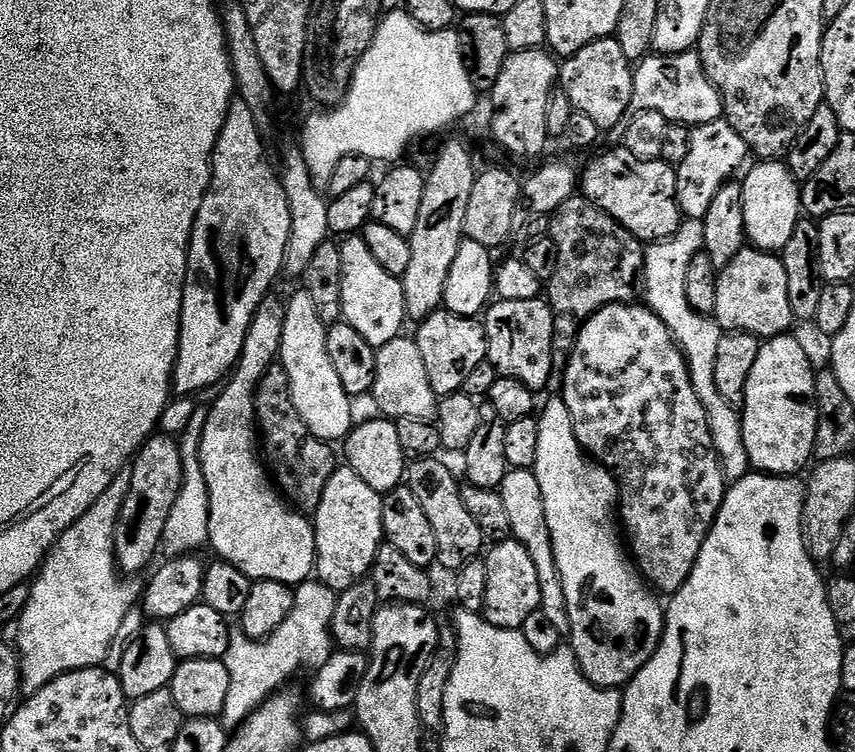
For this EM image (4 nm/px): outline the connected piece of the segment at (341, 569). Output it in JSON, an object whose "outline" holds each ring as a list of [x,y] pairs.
{"outline":[[[347,466],[337,467],[336,473],[326,482],[322,502],[314,514],[316,529],[315,579],[336,593],[350,590],[371,573],[372,563],[381,544],[385,543],[382,526],[384,498],[371,486],[366,486],[358,474]]]}

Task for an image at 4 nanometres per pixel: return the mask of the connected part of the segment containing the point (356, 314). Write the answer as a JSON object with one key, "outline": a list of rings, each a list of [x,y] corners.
{"outline":[[[363,235],[349,236],[340,244],[342,254],[343,323],[354,326],[370,346],[379,350],[405,331],[404,285],[401,277],[390,274],[374,258]]]}

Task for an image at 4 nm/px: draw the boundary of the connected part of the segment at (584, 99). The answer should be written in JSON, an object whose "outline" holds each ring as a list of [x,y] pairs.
{"outline":[[[615,38],[595,40],[590,46],[578,50],[560,64],[559,87],[570,98],[573,109],[587,114],[601,128],[619,129],[625,123],[632,107],[632,78],[634,64],[622,54]]]}

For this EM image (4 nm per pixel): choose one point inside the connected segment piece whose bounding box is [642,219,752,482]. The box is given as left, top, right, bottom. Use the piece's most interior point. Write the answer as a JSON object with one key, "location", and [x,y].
{"location":[665,261]}

